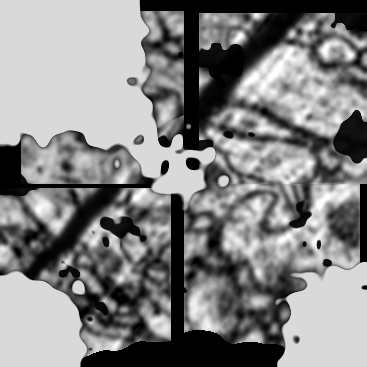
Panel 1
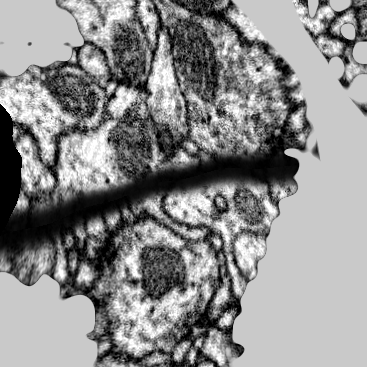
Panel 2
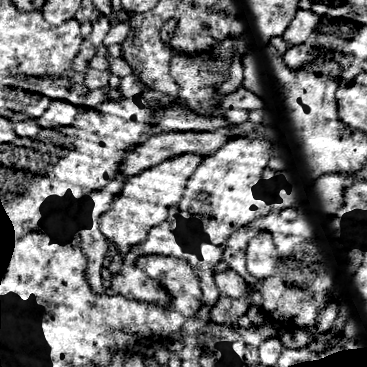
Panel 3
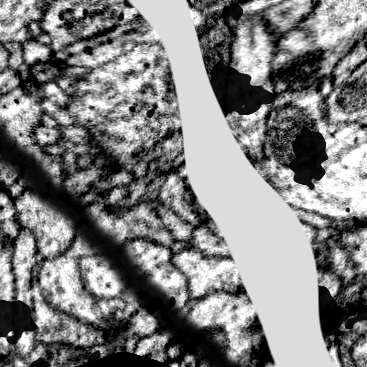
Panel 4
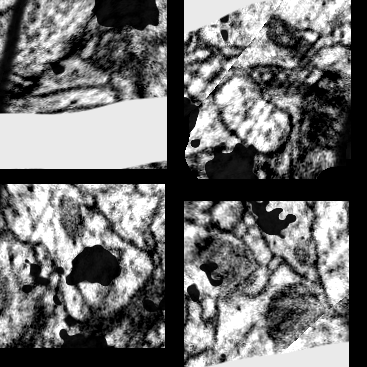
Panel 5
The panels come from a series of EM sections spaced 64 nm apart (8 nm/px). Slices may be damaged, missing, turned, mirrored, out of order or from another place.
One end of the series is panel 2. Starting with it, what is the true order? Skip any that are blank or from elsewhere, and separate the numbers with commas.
2, 4, 5, 3, 1

